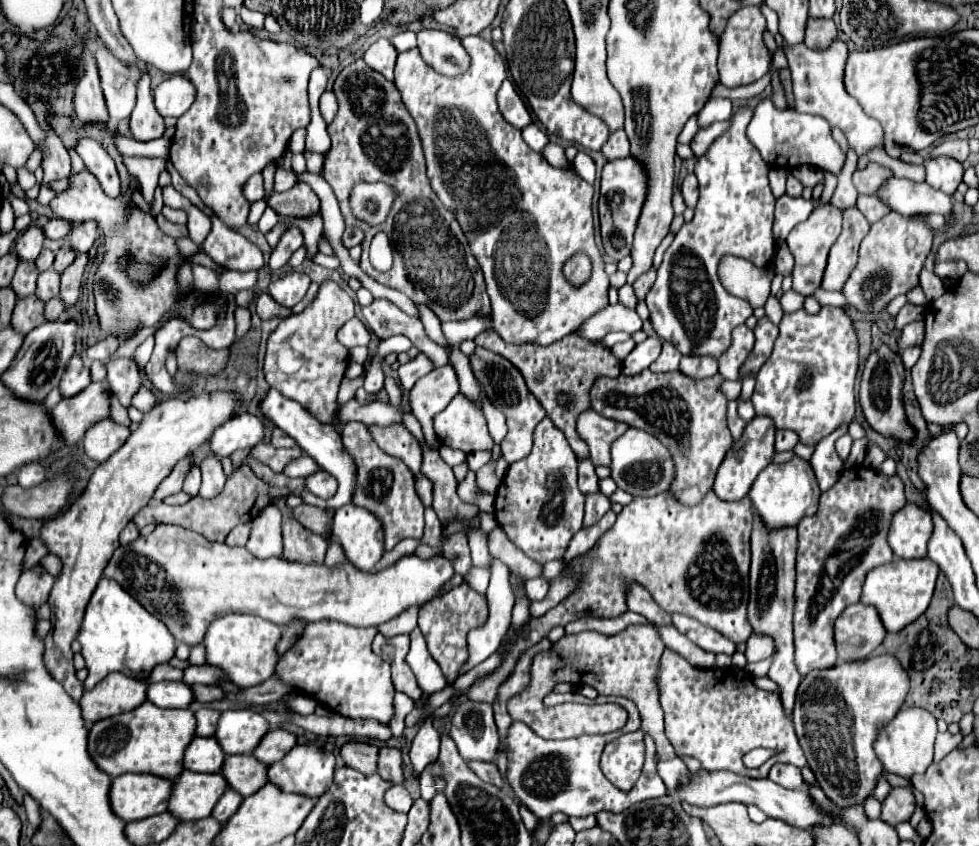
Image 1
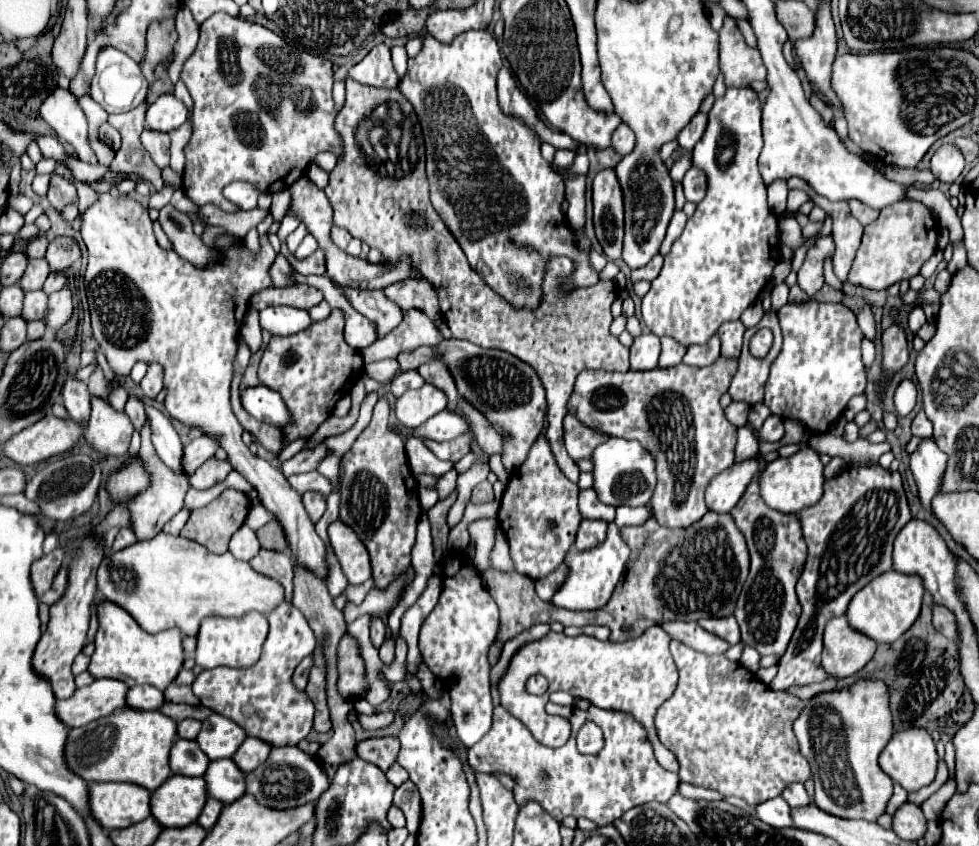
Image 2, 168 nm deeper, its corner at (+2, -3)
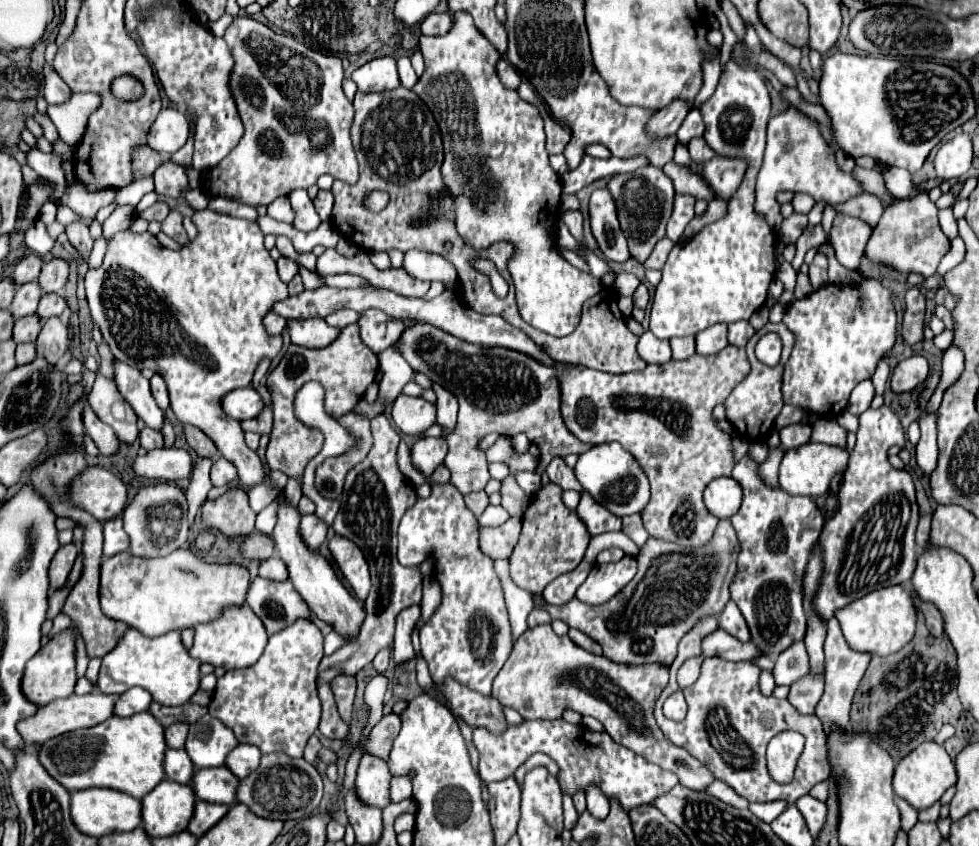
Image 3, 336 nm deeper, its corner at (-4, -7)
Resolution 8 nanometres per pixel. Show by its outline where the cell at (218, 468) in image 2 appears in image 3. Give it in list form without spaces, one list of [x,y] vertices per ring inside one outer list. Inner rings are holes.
[[[217,457],[215,463],[213,463],[213,469],[211,469],[211,481],[213,481],[213,485],[215,487],[223,487],[223,485],[231,483],[235,477],[237,477],[235,465],[231,465],[223,457]]]

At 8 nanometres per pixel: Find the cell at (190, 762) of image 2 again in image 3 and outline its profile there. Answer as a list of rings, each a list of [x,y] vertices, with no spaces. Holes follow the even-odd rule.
[[[183,749],[165,751],[165,775],[171,781],[189,785],[193,773],[195,773],[195,767],[191,765],[191,759],[187,757],[187,753],[183,753]]]

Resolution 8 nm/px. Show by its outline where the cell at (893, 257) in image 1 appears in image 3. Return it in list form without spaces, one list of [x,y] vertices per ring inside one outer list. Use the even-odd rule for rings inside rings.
[[[921,193],[913,199],[903,199],[893,203],[885,209],[883,217],[879,219],[877,227],[873,229],[873,235],[867,243],[867,257],[885,265],[891,265],[897,271],[903,273],[923,273],[925,277],[931,277],[937,271],[939,261],[949,251],[951,243],[943,235],[939,223],[937,223],[937,207],[929,199],[927,193]]]

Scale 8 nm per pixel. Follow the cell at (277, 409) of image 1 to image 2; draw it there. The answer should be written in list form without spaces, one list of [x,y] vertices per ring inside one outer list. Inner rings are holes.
[[[257,385],[251,389],[245,389],[241,393],[241,403],[249,415],[253,415],[257,421],[285,427],[289,425],[289,409],[285,401],[281,401],[281,395],[275,389],[269,389],[265,385]]]

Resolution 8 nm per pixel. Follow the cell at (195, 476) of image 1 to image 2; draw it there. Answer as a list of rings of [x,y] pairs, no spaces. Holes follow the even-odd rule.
[[[147,405],[145,411],[151,421],[151,431],[153,431],[151,439],[153,439],[153,447],[159,455],[159,459],[165,465],[169,465],[175,473],[181,473],[183,477],[187,477],[185,469],[183,469],[183,443],[181,443],[177,431],[173,429],[171,421],[151,405]]]

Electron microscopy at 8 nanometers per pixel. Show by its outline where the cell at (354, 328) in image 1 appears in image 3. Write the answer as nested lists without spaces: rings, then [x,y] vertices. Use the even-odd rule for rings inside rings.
[[[369,309],[361,313],[359,327],[361,327],[363,343],[375,353],[389,349],[405,331],[403,321],[397,321],[379,309]]]

